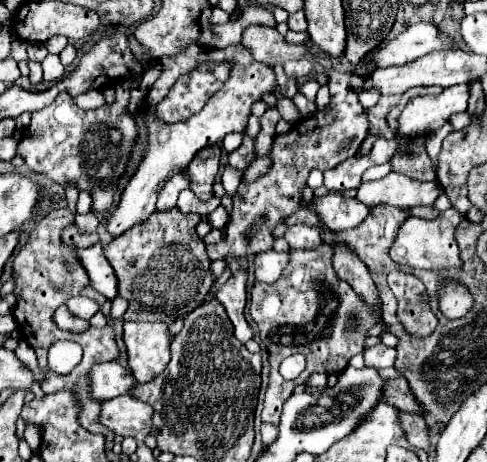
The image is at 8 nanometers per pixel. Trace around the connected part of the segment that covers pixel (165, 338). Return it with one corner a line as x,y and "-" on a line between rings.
124,322
128,364
140,384
150,382
168,366
172,338
168,324
162,322

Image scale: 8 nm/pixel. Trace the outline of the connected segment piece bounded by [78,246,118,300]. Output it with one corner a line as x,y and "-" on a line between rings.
100,246
78,250
78,258
90,276
92,286
100,294
104,294
108,300
114,300
118,296
116,294
116,274
110,262
104,256
100,256

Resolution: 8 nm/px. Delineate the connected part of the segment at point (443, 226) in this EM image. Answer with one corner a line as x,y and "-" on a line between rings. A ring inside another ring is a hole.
454,208
442,212
442,216
434,220
422,220
416,216
408,216
400,230
398,236
390,248
390,258
398,264
410,266
410,268
428,268
428,270
446,270
446,268
460,268
462,258
460,258
460,248
456,246
454,240
454,230
456,226
464,220
460,212

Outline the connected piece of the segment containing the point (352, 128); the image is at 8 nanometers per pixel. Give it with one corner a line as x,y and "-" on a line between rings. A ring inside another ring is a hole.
334,68
328,70
328,88
332,96
328,110
318,110
310,118
304,118
298,124
294,124
296,128
284,134
276,134
276,138
272,140
272,170
268,170
264,178
256,178
256,182
240,182
232,198
234,206
232,206
230,222
226,226
224,240
214,246
206,246
210,260
250,258
254,254
272,250
274,244
272,232
280,222
284,222
284,218
292,216
300,208
302,192
310,170
318,168
324,172
336,168
340,162
344,162
344,158
356,154
358,146
362,144
370,128
364,108
356,96
358,88
364,86
364,82
366,78
342,74
336,72
-
348,136
354,136
354,142
348,150
340,152
338,144

